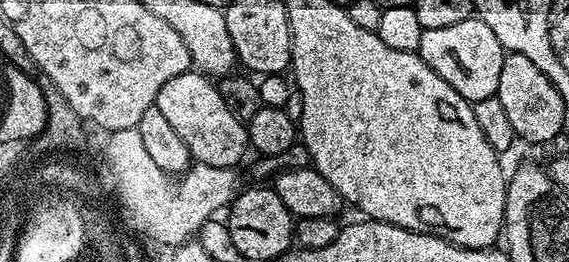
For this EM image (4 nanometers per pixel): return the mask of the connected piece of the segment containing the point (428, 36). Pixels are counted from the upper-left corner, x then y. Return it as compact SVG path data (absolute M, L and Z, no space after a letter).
M472 18L456 22L454 26L440 26L438 30L425 28L421 34L421 46L417 55L436 72L461 98L469 102L484 100L495 95L497 82L501 82L501 62L505 49L497 42L497 34L485 26L485 22Z

